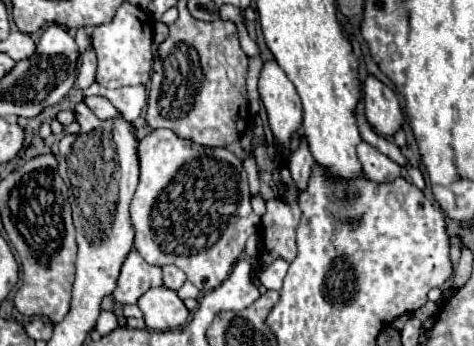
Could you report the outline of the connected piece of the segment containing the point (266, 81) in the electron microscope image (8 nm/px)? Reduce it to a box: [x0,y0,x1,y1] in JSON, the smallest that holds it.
[259,61,301,157]

